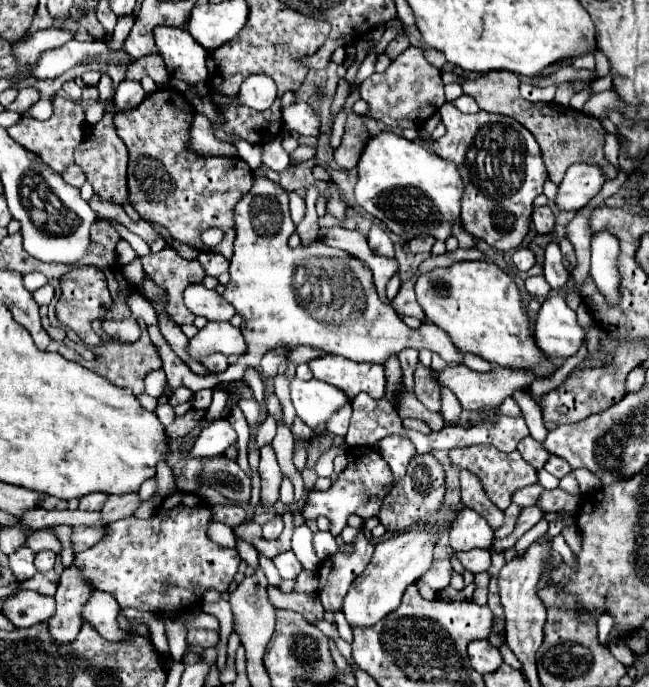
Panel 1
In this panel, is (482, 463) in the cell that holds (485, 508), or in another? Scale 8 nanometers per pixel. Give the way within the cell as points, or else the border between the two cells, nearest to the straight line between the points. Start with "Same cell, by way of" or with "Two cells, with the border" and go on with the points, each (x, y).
Two cells, with the border (461, 469), (476, 474), (482, 481), (485, 493), (493, 502), (493, 505), (496, 505), (497, 509), (503, 511)

